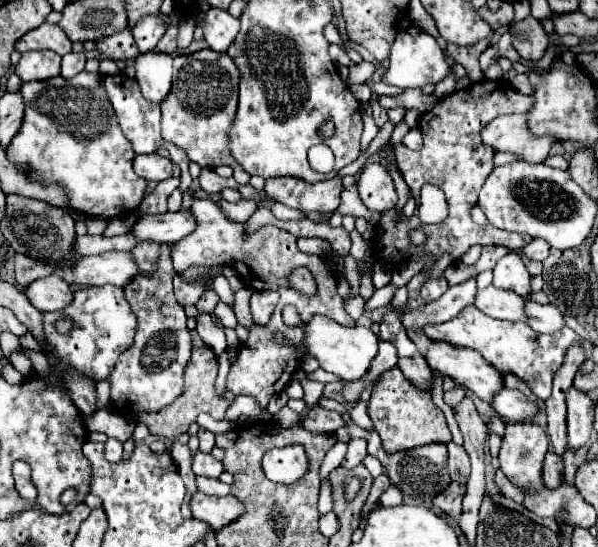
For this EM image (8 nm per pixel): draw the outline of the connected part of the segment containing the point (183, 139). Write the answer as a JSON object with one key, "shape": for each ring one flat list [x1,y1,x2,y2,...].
{"shape":[[202,49,192,55,178,55,174,61,180,61,180,67,174,73,174,87,166,97,166,103,162,103,162,139,180,147,190,161,200,167,232,167,234,179,246,185,250,175,226,147,226,131,230,129,230,119,234,117,238,103,240,79,234,61,226,53,218,55,210,49]]}

